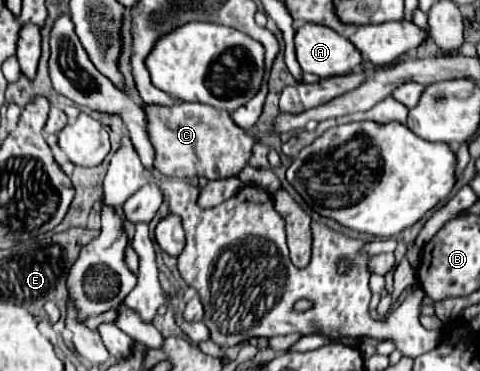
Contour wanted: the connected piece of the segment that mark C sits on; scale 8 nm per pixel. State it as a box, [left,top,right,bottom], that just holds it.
[144,103,260,179]

